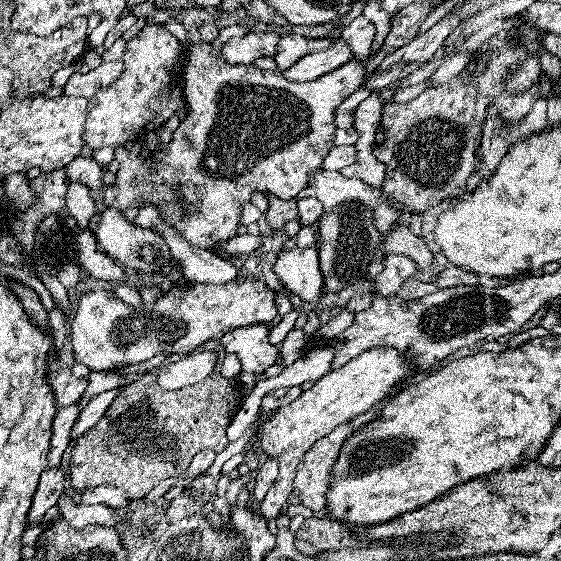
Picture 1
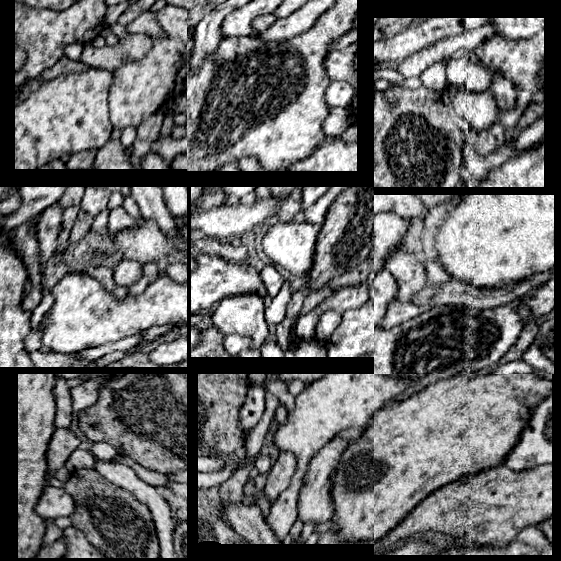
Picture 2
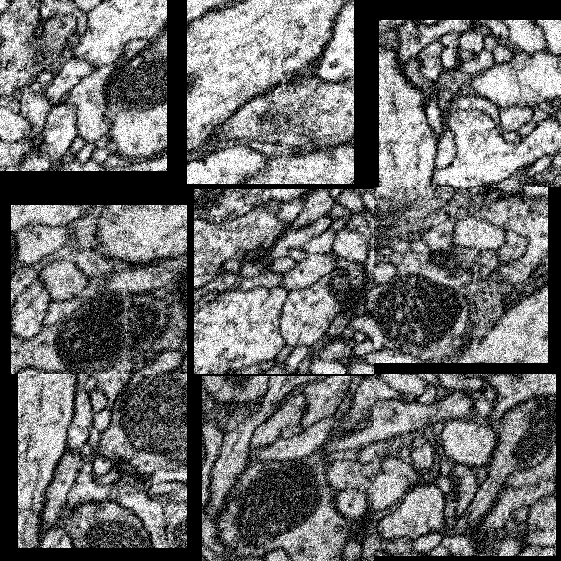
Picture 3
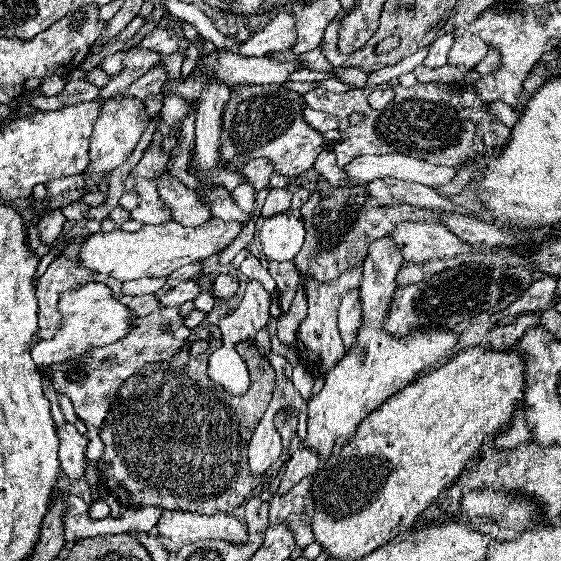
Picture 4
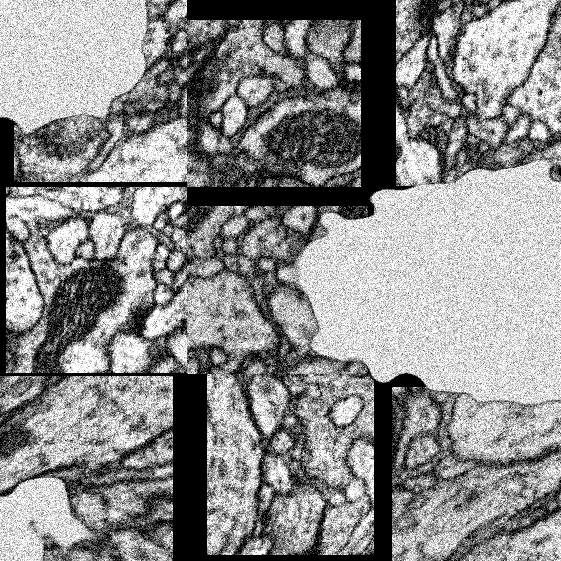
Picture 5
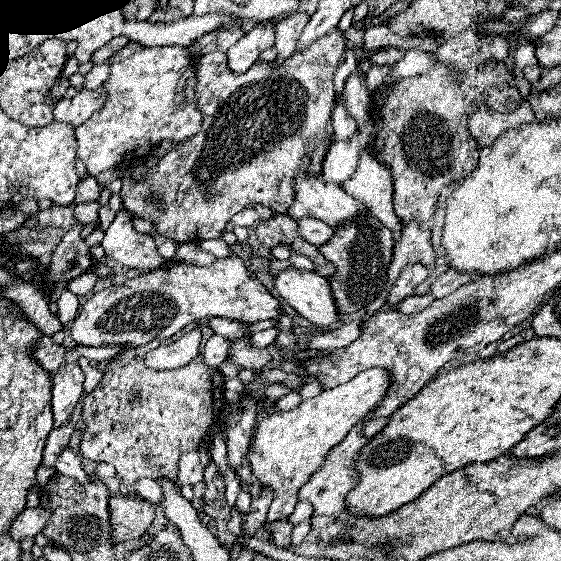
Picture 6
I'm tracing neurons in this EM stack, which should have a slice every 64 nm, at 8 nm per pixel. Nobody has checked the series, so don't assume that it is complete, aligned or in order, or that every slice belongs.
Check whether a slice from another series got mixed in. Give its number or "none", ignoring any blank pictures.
none

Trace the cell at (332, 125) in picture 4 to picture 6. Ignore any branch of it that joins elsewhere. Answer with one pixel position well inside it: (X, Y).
(343, 124)

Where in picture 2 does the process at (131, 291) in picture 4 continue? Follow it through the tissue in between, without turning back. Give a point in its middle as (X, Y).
(128, 272)

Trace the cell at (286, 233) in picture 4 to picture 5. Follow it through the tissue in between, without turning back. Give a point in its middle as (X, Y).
(300, 316)

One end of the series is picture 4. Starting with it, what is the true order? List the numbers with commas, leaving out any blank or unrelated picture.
4, 3, 2, 1, 6, 5

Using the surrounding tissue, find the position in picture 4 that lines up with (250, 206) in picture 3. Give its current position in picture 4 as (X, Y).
(58, 22)

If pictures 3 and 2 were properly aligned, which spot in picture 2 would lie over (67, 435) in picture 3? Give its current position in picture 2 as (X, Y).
(54, 422)

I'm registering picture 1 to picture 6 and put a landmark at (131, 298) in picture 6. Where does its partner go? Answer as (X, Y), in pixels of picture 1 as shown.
(139, 311)

